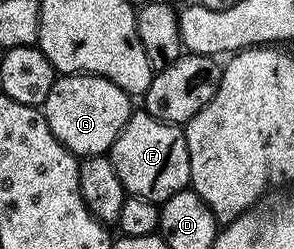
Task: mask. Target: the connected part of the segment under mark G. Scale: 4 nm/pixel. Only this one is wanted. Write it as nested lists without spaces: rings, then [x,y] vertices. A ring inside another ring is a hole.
[[[60,74],[53,89],[49,89],[49,97],[45,97],[41,110],[61,145],[69,148],[76,157],[90,157],[110,152],[113,141],[133,113],[131,103],[132,96],[99,75]]]

